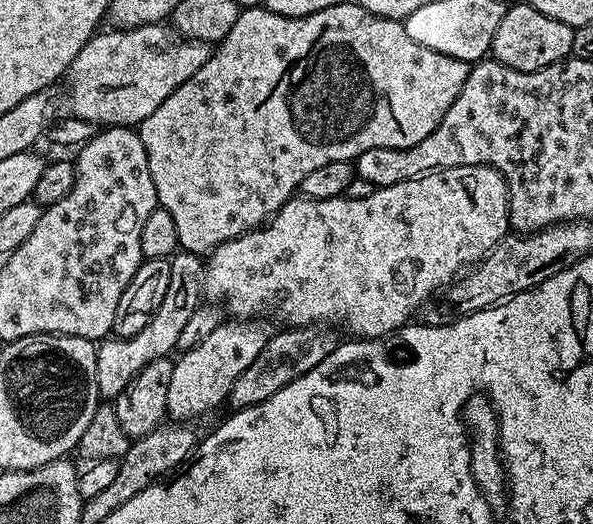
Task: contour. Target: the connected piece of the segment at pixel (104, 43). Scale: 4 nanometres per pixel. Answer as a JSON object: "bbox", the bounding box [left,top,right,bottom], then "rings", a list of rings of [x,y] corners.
{"bbox":[68,23,211,126],"rings":[[[165,23],[145,24],[139,28],[123,28],[121,30],[99,31],[76,54],[70,63],[68,81],[70,80],[70,108],[75,117],[86,120],[95,126],[137,126],[144,118],[148,118],[175,92],[204,62],[208,62],[211,45],[199,40],[185,40]]]}

